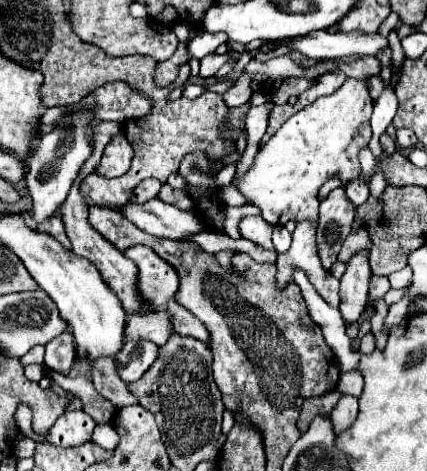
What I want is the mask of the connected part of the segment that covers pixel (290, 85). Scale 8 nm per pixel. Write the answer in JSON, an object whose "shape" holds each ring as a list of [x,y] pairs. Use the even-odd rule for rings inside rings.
{"shape":[[[291,77],[291,79],[283,79],[283,83],[281,83],[281,87],[279,87],[279,91],[271,97],[271,101],[273,103],[277,103],[277,105],[281,105],[281,103],[285,103],[291,95],[301,95],[301,91],[305,89],[309,89],[309,87],[313,87],[317,83],[317,79],[299,79],[299,77]]]}

